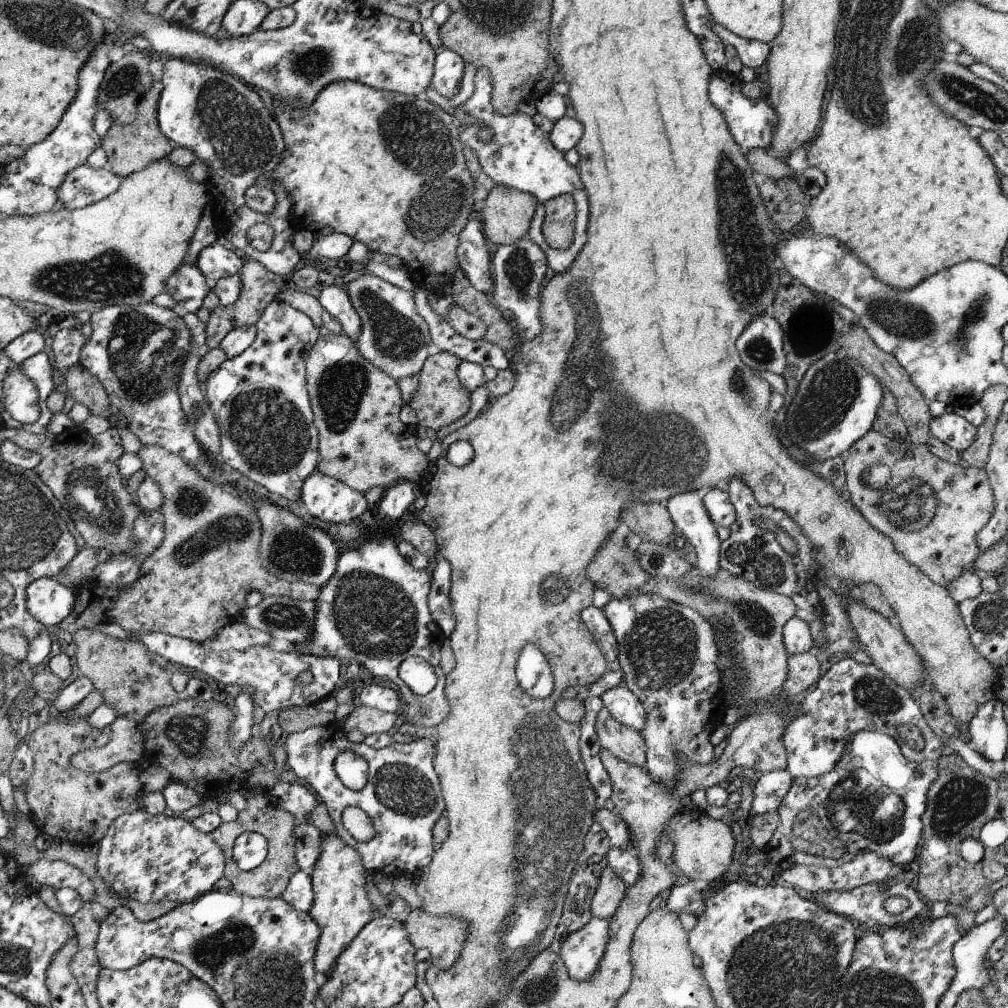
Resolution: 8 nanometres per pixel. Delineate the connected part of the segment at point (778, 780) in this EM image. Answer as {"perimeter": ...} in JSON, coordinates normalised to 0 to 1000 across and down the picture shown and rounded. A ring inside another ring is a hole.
{"perimeter":[[[780,763],[758,767],[747,783],[747,804],[750,809],[770,805],[786,775]]]}

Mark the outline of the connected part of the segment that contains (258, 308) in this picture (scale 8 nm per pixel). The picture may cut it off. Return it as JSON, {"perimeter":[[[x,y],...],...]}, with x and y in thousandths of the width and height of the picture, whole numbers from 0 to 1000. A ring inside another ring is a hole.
{"perimeter":[[[242,258],[237,273],[241,277],[241,286],[237,297],[226,304],[213,304],[211,309],[207,310],[207,315],[204,324],[204,339],[207,347],[213,346],[219,340],[219,337],[233,325],[242,322],[253,322],[260,313],[263,306],[268,300],[273,298],[273,294],[286,282],[282,275],[268,270],[259,260],[255,258]]]}

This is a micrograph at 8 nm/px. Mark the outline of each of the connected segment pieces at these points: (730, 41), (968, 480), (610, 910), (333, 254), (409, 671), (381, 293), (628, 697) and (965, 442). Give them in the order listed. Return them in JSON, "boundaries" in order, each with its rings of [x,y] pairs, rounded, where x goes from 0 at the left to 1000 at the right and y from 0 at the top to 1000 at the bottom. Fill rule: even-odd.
{"boundaries":[[[[706,18],[705,29],[716,39],[720,46],[726,46],[729,49],[738,66],[750,67],[760,62],[765,51],[764,43],[733,37],[710,21],[706,21]]],[[[863,426],[853,437],[850,437],[837,450],[837,466],[838,466],[838,488],[844,499],[853,507],[853,510],[861,517],[865,522],[868,522],[871,527],[877,528],[881,532],[889,546],[897,552],[897,554],[911,563],[917,566],[919,571],[926,578],[940,581],[947,573],[954,571],[957,567],[962,566],[969,555],[969,552],[973,549],[970,544],[968,531],[972,528],[973,524],[982,516],[987,504],[987,494],[985,493],[985,486],[981,479],[980,471],[976,465],[970,465],[969,463],[956,462],[942,460],[933,456],[930,452],[927,452],[921,446],[919,441],[910,441],[903,437],[888,438],[881,435],[876,431],[873,431],[867,426]]],[[[601,860],[594,872],[588,893],[586,909],[594,912],[606,912],[619,891],[622,879],[605,861]]],[[[328,231],[312,238],[307,250],[298,254],[302,257],[303,261],[317,263],[324,256],[329,261],[342,261],[343,252],[345,252],[350,242],[350,236],[347,236],[344,232]]],[[[405,652],[396,663],[396,672],[414,689],[425,688],[434,678],[431,662],[419,652]]],[[[361,269],[360,274],[345,282],[344,291],[359,318],[354,336],[357,351],[394,379],[415,373],[432,346],[428,339],[427,322],[416,313],[412,302],[412,288],[399,288]]],[[[617,677],[595,690],[598,700],[605,708],[621,720],[636,726],[641,716],[641,707],[635,693]]],[[[948,409],[925,415],[923,421],[923,433],[933,436],[950,448],[955,448],[966,438],[968,430],[969,424]]]]}

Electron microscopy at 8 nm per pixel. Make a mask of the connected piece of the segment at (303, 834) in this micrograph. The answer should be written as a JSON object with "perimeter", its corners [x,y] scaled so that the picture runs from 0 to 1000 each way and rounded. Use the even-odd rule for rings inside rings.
{"perimeter":[[[306,816],[302,819],[294,817],[293,848],[298,863],[310,864],[318,846],[318,823]]]}

